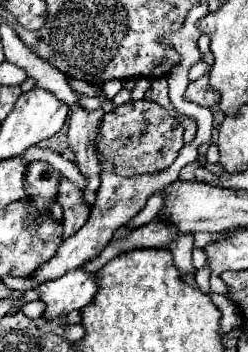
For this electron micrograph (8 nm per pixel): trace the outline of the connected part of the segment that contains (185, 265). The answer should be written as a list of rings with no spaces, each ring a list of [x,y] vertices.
[[[180,235],[180,237],[176,237],[174,239],[174,247],[170,247],[170,251],[174,255],[174,265],[182,273],[186,273],[186,275],[196,271],[194,265],[192,265],[192,249],[194,249],[192,235]]]

